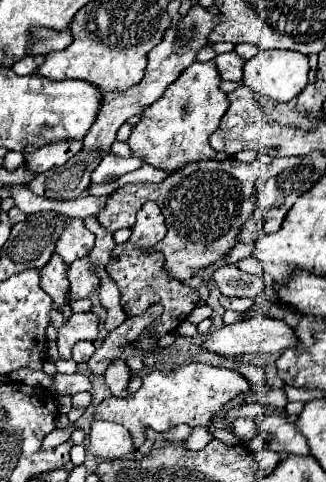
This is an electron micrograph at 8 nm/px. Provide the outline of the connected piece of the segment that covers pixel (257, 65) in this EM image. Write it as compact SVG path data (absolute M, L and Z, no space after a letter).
M270 49L260 51L256 59L246 61L244 65L244 79L242 85L252 89L258 99L272 99L278 103L288 103L308 85L308 57L298 55L296 51L282 51L282 49Z

